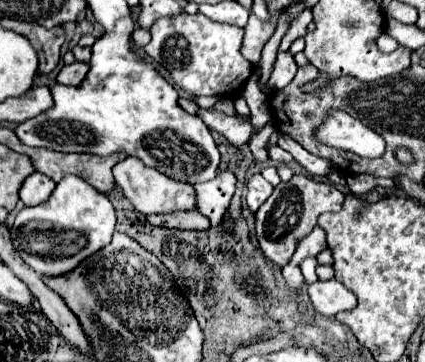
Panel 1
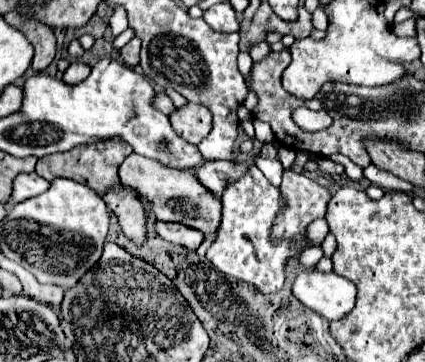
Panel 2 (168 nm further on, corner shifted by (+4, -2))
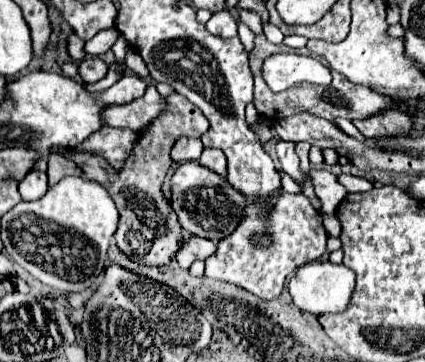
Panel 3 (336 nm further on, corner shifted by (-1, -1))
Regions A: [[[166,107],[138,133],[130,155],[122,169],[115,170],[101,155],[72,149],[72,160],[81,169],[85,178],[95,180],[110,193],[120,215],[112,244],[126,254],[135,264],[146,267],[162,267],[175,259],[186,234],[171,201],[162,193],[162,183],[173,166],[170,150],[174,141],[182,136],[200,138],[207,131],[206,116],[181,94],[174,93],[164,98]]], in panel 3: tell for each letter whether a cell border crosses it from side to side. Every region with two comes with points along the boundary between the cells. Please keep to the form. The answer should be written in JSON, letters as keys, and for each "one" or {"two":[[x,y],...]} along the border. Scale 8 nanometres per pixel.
{"A":"one"}

